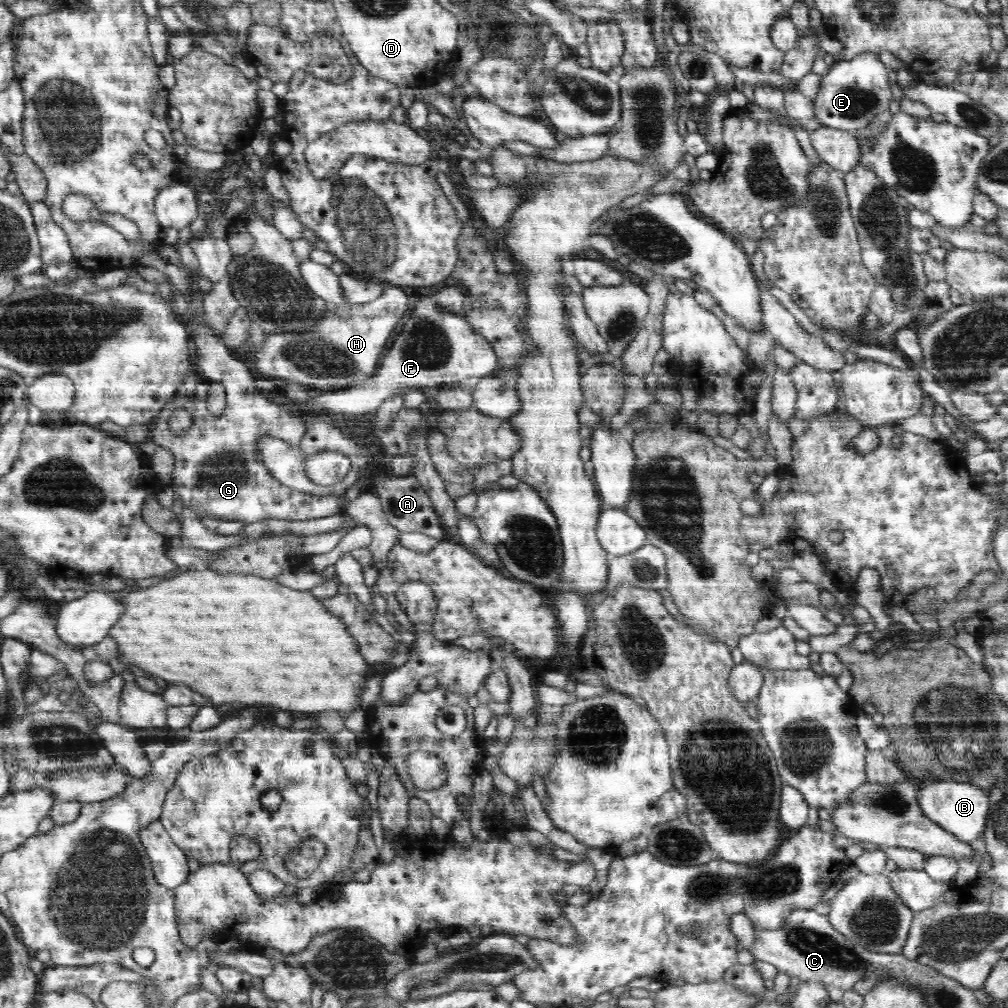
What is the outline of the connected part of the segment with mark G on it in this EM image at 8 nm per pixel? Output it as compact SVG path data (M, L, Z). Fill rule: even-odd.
M193 287L188 297L191 304L191 308L188 308L187 313L189 316L188 322L193 324L189 332L191 332L190 335L193 335L193 340L191 341L195 344L195 353L192 355L194 365L205 380L223 384L226 408L224 408L224 412L220 416L214 416L208 410L208 402L206 400L199 400L196 396L185 398L181 394L164 404L160 409L159 415L150 424L149 440L160 448L169 450L174 455L174 470L171 474L171 482L168 485L178 494L183 508L195 510L200 519L202 516L211 516L220 520L239 520L245 524L268 520L268 518L312 520L312 518L338 515L340 508L342 508L342 497L336 495L314 496L296 491L294 488L285 487L276 477L272 476L272 473L268 472L268 468L264 466L264 461L260 459L258 440L262 436L273 436L288 442L292 446L298 446L302 442L304 434L306 434L302 416L288 412L286 407L270 401L266 393L262 393L256 388L256 382L254 382L252 374L248 372L244 361L233 358L222 339L209 326L203 324L203 293L197 287ZM176 409L190 411L192 419L194 419L192 428L188 432L182 432L180 436L172 434L168 430L168 419L173 416Z

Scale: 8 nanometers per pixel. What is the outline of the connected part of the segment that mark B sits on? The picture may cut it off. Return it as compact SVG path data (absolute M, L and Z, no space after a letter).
M924 780L918 784L918 804L924 815L944 830L951 832L960 842L974 842L983 836L990 808L989 793L974 784L954 780Z

